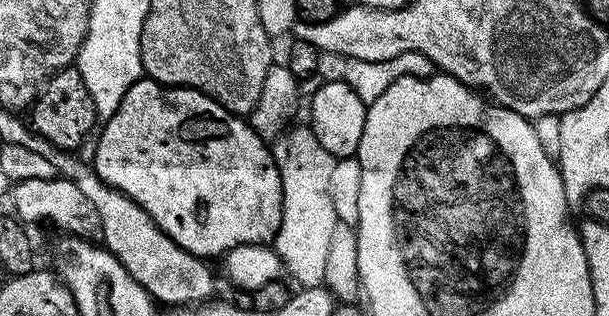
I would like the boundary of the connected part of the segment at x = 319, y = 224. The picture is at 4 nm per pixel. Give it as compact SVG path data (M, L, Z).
M309 127L293 128L283 132L272 144L274 165L282 179L282 221L280 230L274 235L272 247L282 260L288 276L295 280L295 285L320 288L326 283L324 269L328 259L328 245L332 239L332 226L338 224L336 210L332 210L332 198L328 195L328 181L336 157L328 154L324 146L320 146L316 134Z

